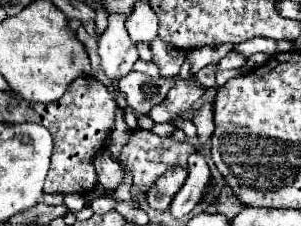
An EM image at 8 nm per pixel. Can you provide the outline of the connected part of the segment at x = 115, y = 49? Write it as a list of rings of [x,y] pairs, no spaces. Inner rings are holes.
[[[109,17],[109,25],[99,37],[97,51],[101,59],[101,71],[111,81],[117,81],[127,73],[131,73],[139,55],[137,55],[135,43],[131,43],[131,39],[127,37],[123,17]]]

